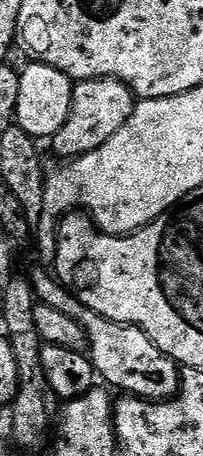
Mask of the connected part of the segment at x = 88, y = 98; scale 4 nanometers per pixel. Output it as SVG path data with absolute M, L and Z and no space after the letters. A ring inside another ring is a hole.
M92 78L76 83L73 87L73 111L69 113L67 124L63 124L51 139L54 152L61 160L72 160L103 148L103 144L107 144L107 140L127 124L137 103L133 89L117 78Z

